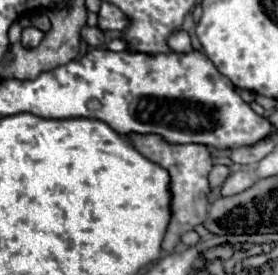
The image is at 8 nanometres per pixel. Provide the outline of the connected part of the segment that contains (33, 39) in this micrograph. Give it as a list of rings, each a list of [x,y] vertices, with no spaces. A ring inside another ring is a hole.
[[[26,27],[22,31],[22,45],[24,47],[38,47],[38,43],[42,41],[42,37],[44,37],[44,33],[38,31],[36,27]]]

